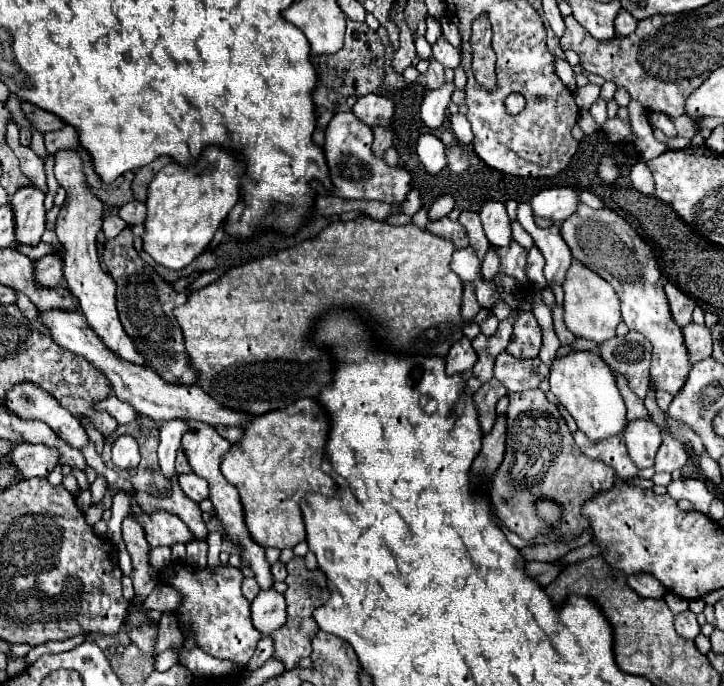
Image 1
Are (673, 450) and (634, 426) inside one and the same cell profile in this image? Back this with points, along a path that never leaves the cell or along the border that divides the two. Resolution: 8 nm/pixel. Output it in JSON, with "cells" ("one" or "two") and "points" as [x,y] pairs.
{"cells":"two","points":[[654,467],[657,451],[659,450],[661,443],[663,442],[663,435]]}

